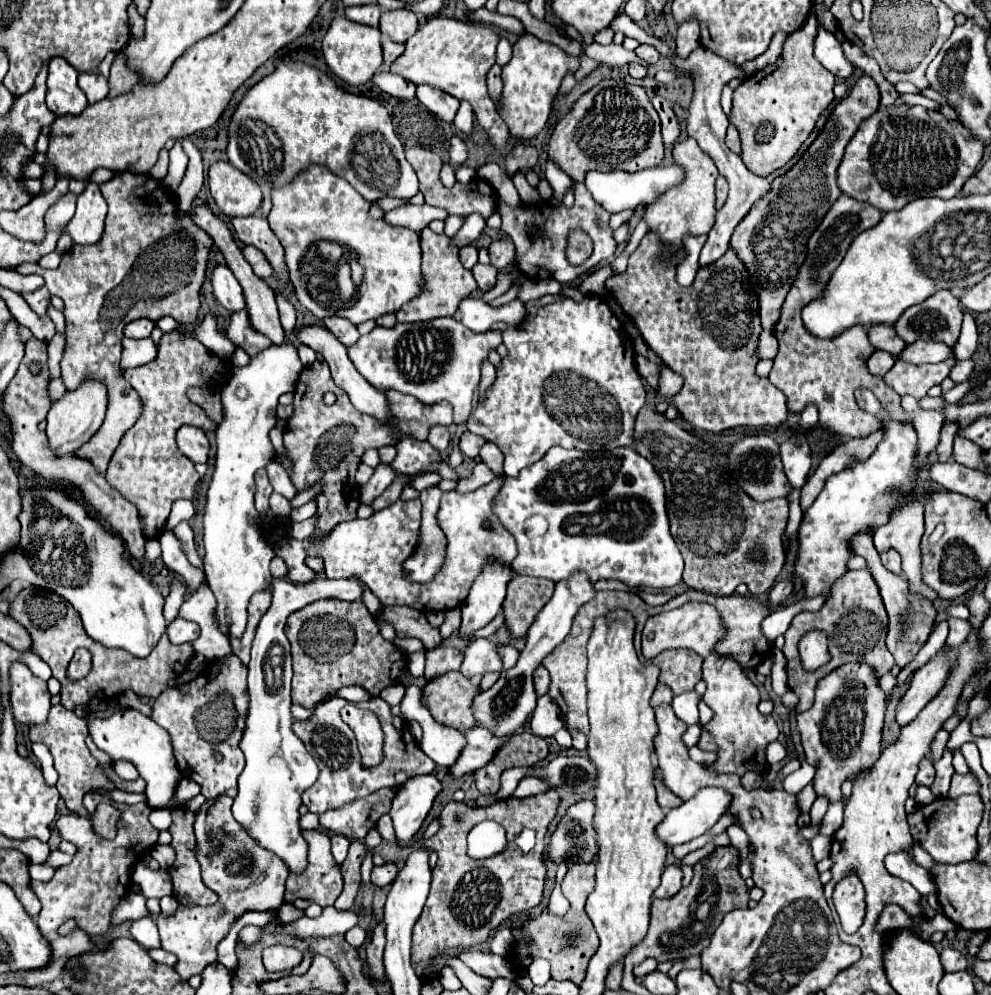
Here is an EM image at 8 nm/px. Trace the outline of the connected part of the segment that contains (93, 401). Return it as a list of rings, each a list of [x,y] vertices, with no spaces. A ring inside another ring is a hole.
[[[87,379],[75,391],[67,391],[61,399],[57,399],[47,415],[47,437],[49,447],[57,453],[77,451],[83,443],[87,443],[95,431],[101,427],[107,411],[107,387],[103,381]]]

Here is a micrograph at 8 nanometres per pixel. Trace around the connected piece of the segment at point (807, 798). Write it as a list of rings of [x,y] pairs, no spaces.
[[[809,783],[809,785],[797,795],[797,807],[801,809],[801,813],[807,813],[807,811],[811,809],[811,805],[813,805],[815,799],[817,799],[817,793],[815,793],[815,789],[813,789],[813,783]]]

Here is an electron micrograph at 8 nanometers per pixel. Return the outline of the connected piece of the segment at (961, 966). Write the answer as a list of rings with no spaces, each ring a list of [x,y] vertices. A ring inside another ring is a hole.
[[[951,947],[943,949],[939,957],[941,957],[941,965],[943,965],[943,969],[945,969],[947,973],[953,973],[953,971],[965,971],[965,969],[969,967],[965,955],[961,955],[959,951],[955,951],[955,949],[951,949]]]

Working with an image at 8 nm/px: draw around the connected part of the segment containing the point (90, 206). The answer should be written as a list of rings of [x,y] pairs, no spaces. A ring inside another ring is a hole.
[[[87,183],[87,189],[77,199],[77,213],[65,227],[71,233],[73,241],[79,245],[95,245],[105,227],[107,205],[99,193],[99,185]]]

